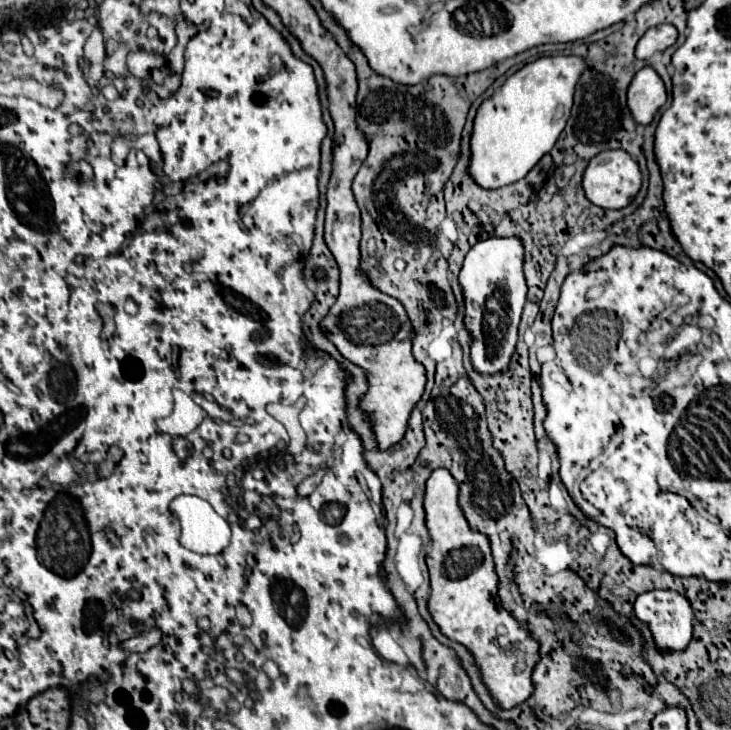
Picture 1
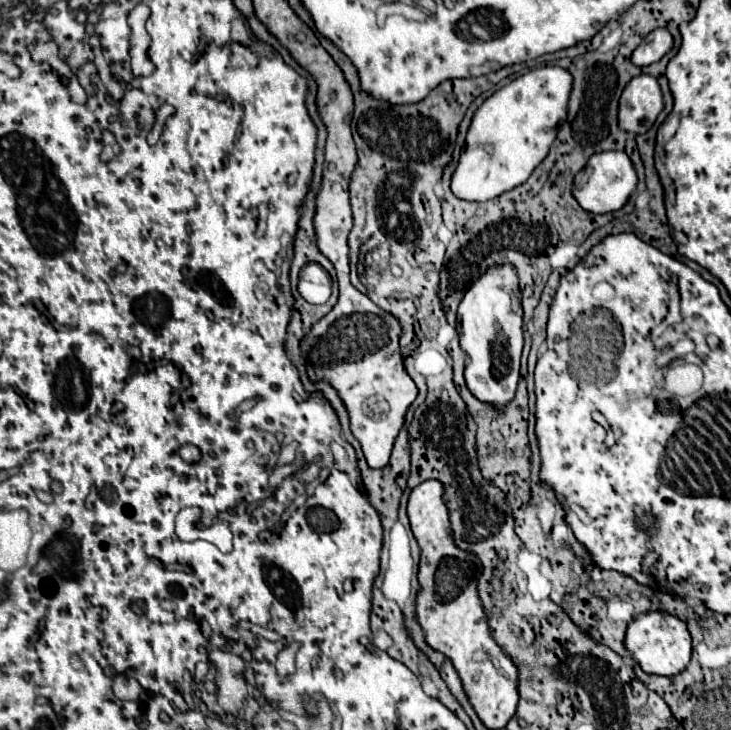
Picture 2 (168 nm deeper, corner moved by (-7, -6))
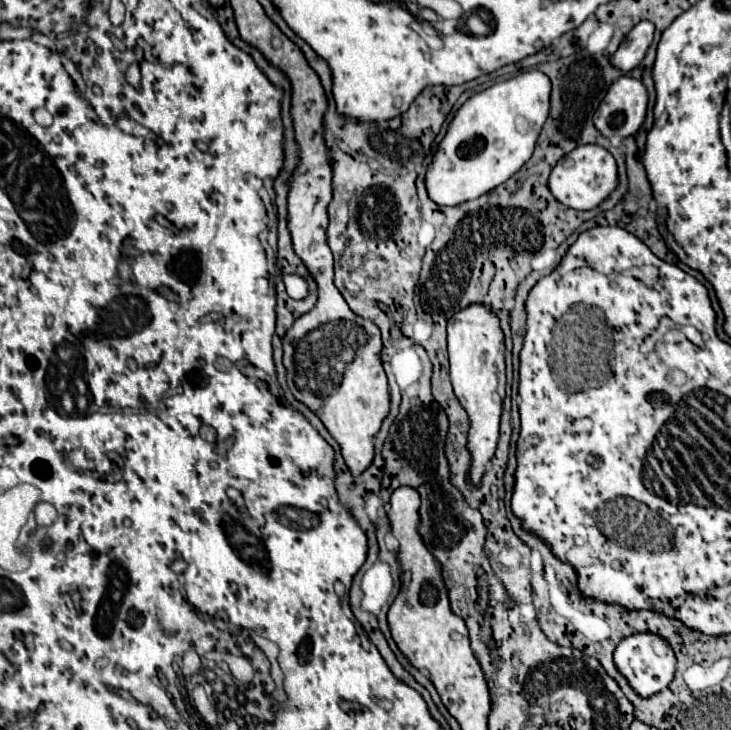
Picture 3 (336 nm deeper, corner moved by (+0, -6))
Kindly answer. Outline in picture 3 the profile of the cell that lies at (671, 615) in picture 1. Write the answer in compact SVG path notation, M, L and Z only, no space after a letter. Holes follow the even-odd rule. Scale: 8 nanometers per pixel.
M634 633L632 637L624 637L614 651L614 663L618 671L628 679L632 689L642 695L650 697L670 685L676 671L676 655L664 637L656 637L654 633Z

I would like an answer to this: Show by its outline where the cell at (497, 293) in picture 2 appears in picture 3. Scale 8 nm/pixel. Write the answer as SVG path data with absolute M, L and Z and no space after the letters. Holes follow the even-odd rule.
M468 305L448 321L448 355L450 379L454 393L470 417L468 449L472 453L470 485L478 485L486 463L494 455L498 443L498 425L502 415L502 401L506 397L506 363L504 363L504 333L500 319L490 305Z

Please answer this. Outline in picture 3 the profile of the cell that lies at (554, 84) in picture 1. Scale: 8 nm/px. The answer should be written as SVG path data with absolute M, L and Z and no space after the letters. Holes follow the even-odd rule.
M538 69L520 73L508 81L494 83L492 87L472 95L454 115L446 137L442 139L430 167L426 173L426 189L434 203L438 205L460 205L464 201L476 199L498 185L506 183L520 167L532 157L540 129L548 119L548 105L550 105L550 91L552 83L548 75Z

